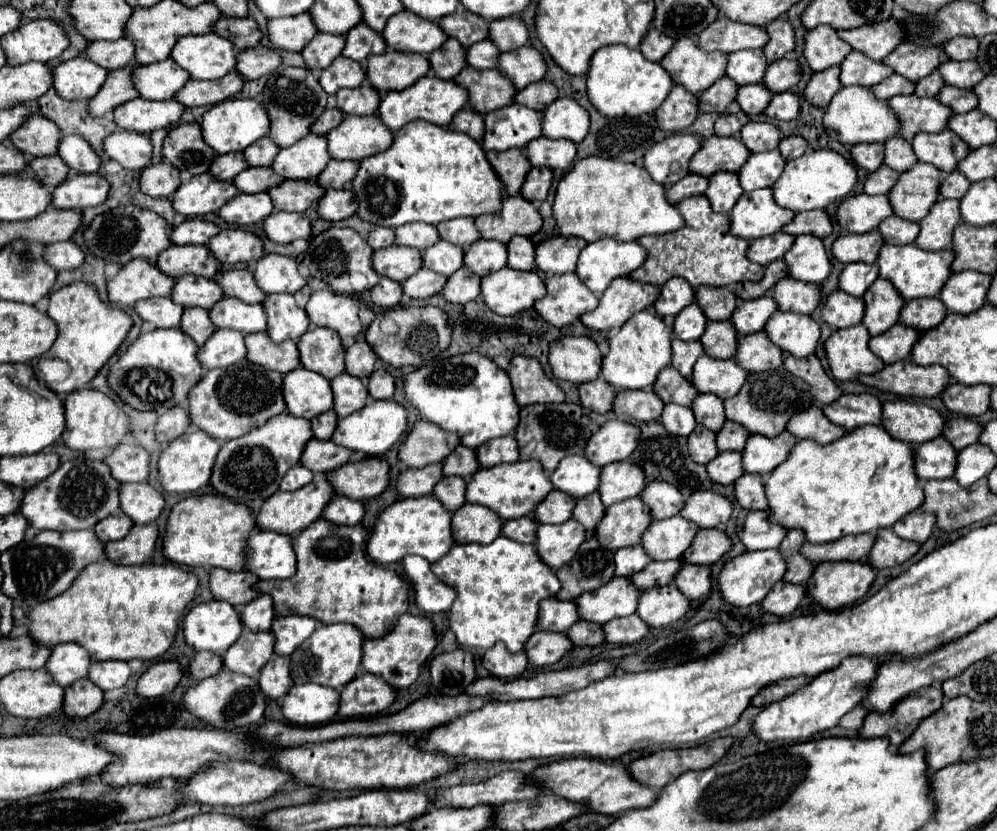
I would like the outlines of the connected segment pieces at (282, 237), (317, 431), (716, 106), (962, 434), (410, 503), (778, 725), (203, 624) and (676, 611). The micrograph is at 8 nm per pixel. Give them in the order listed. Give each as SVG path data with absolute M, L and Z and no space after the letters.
M271 212L271 216L261 224L267 238L275 244L291 244L293 240L307 238L311 234L311 222L303 214Z
M333 410L331 412L323 412L323 414L315 416L315 418L311 418L313 438L317 438L317 440L329 440L333 430L335 430L335 426L337 426L337 416L335 416Z
M727 76L719 78L715 84L699 94L699 112L723 114L725 108L735 100L735 92L737 84L733 80L729 80Z
M963 416L947 420L943 426L943 438L951 440L951 446L957 452L961 452L969 444L975 444L979 438L979 432L981 432L981 424Z
M435 496L401 498L379 512L367 540L367 554L373 562L379 564L399 562L407 554L417 554L429 562L437 562L453 546L453 536L449 526L451 526L451 514L439 504Z
M849 656L847 660L843 660L843 664L839 664L839 668L835 668L835 672L823 672L823 676L815 676L809 684L799 688L799 692L787 696L787 700L769 704L755 718L753 732L765 742L773 740L795 742L807 740L817 732L837 726L841 716L859 706L863 698L869 694L881 664L883 664L881 660L867 660L867 656Z
M203 602L183 618L183 636L189 648L223 654L241 634L239 610L227 602Z
M675 584L649 588L639 594L637 616L649 626L659 628L683 618L689 610L689 598L685 598Z

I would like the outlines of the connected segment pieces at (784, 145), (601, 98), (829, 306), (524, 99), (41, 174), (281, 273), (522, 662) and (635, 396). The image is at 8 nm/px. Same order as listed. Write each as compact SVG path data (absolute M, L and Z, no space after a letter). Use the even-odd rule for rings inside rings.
M789 136L779 142L779 152L781 152L783 160L795 160L795 158L803 156L807 152L807 148L809 146L801 136ZM803 144L805 144L805 150L803 150Z
M613 44L599 48L587 72L587 96L589 102L603 112L603 116L639 116L643 112L655 112L673 88L671 76L657 62L643 58L639 50Z
M841 290L833 292L831 296L827 296L823 308L821 308L821 320L829 324L831 330L839 330L839 328L849 328L861 322L863 318L863 298L855 298L849 296Z
M539 80L539 82L533 82L533 84L529 84L527 88L519 90L513 100L515 100L517 104L521 104L521 106L531 108L531 110L543 110L543 108L549 106L555 98L557 98L557 88L555 88L551 82Z
M43 156L43 158L33 158L29 162L29 172L45 186L45 188L55 188L61 184L69 172L67 164L59 156Z
M279 254L263 256L257 262L253 276L259 288L267 294L273 292L295 294L305 286L305 278L299 274L297 262L291 256L279 256Z
M495 644L493 648L489 648L483 656L483 668L497 676L497 678L517 678L527 666L527 656L523 652L511 654L507 652L505 644Z
M621 390L615 394L613 414L617 418L629 416L637 422L657 420L661 416L663 402L653 390Z

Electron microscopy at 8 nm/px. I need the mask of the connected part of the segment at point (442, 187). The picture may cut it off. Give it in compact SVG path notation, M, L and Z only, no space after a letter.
M413 120L405 124L393 136L393 144L369 158L359 162L359 172L349 184L351 192L355 192L355 200L359 208L363 208L363 220L371 224L379 224L385 228L397 228L407 222L425 222L439 224L443 220L471 216L477 218L487 212L497 212L501 208L501 200L505 198L503 184L493 172L491 164L485 158L485 152L479 142L469 138L463 132L453 132L443 126L435 126L425 120Z

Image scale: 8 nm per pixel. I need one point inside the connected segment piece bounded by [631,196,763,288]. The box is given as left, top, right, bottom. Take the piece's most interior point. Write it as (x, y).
(703, 252)

